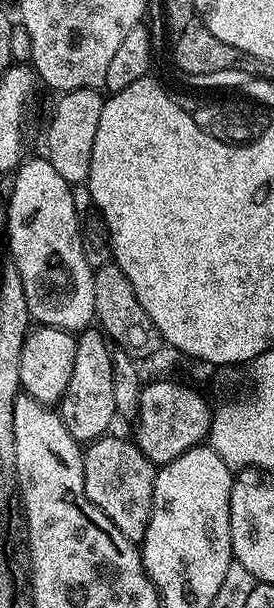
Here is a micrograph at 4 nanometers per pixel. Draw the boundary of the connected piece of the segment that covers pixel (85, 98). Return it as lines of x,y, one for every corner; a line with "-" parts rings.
73,90
59,97
54,111
50,114
50,127
46,130
45,157
50,159
52,168
64,176
64,180
71,184
82,184
89,179
92,168
92,144
96,140
96,128
100,128
100,112
104,101
103,95
98,90

